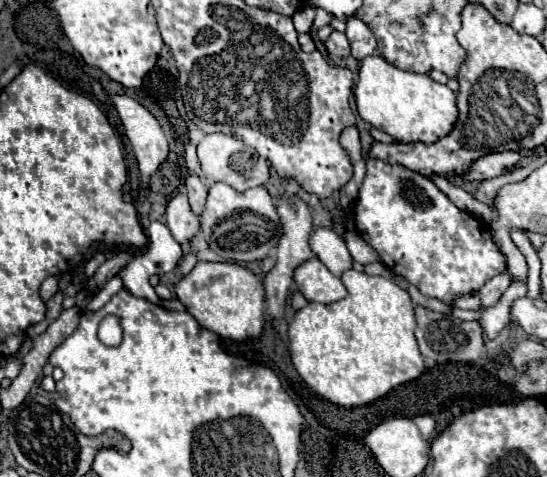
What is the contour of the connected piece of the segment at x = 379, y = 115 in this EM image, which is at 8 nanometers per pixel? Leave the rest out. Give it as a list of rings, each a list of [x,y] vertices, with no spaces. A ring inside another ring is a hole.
[[[370,55],[362,61],[354,85],[354,101],[358,115],[366,123],[392,135],[400,143],[436,143],[452,133],[458,121],[456,95],[446,85],[436,83],[428,75],[402,71],[378,55]]]

